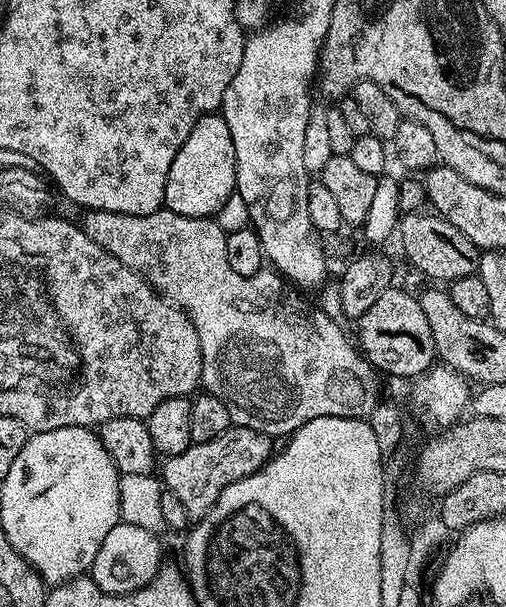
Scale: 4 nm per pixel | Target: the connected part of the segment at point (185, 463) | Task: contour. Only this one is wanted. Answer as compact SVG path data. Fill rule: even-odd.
M231 425L226 432L222 432L222 436L214 436L214 440L193 442L186 452L164 458L163 485L174 492L178 500L182 500L189 516L199 520L218 500L220 491L262 469L274 453L272 442L273 439L267 434L259 434L245 426Z

